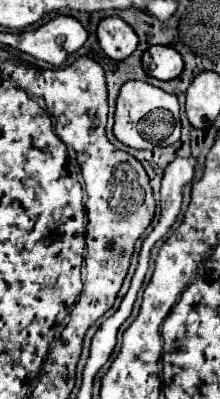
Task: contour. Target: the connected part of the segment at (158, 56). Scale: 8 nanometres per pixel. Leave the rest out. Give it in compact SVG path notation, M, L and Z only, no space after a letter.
M151 46L143 54L143 68L157 80L173 80L183 72L183 58L171 46Z

